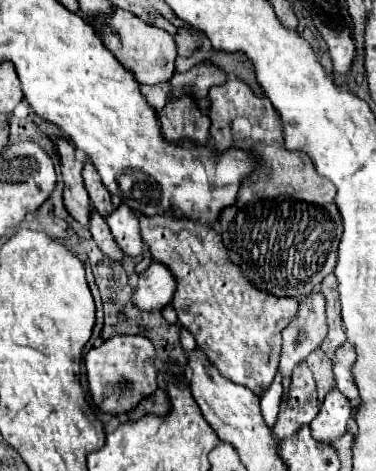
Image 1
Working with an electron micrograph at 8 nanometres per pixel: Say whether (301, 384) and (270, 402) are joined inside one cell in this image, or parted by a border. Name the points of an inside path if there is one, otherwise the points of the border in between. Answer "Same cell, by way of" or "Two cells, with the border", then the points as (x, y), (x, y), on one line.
Two cells, with the border (273, 432), (276, 421), (278, 419), (278, 413), (280, 412), (280, 405), (282, 403), (283, 398)

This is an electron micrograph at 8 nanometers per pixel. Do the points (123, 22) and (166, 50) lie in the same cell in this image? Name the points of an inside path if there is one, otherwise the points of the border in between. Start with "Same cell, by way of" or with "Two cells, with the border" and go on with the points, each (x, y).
Same cell, by way of (165, 44)

